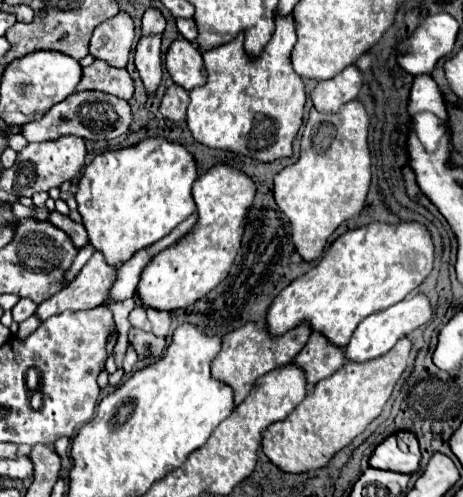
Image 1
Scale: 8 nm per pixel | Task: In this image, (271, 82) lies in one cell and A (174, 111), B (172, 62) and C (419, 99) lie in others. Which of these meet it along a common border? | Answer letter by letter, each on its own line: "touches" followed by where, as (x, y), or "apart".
A: touches (188, 105)
B: touches (205, 71)
C: apart

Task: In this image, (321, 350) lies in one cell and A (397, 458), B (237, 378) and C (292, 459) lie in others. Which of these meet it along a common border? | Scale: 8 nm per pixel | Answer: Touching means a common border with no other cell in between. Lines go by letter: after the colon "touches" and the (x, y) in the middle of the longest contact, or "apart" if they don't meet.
A: apart
B: touches (303, 346)
C: touches (329, 376)

